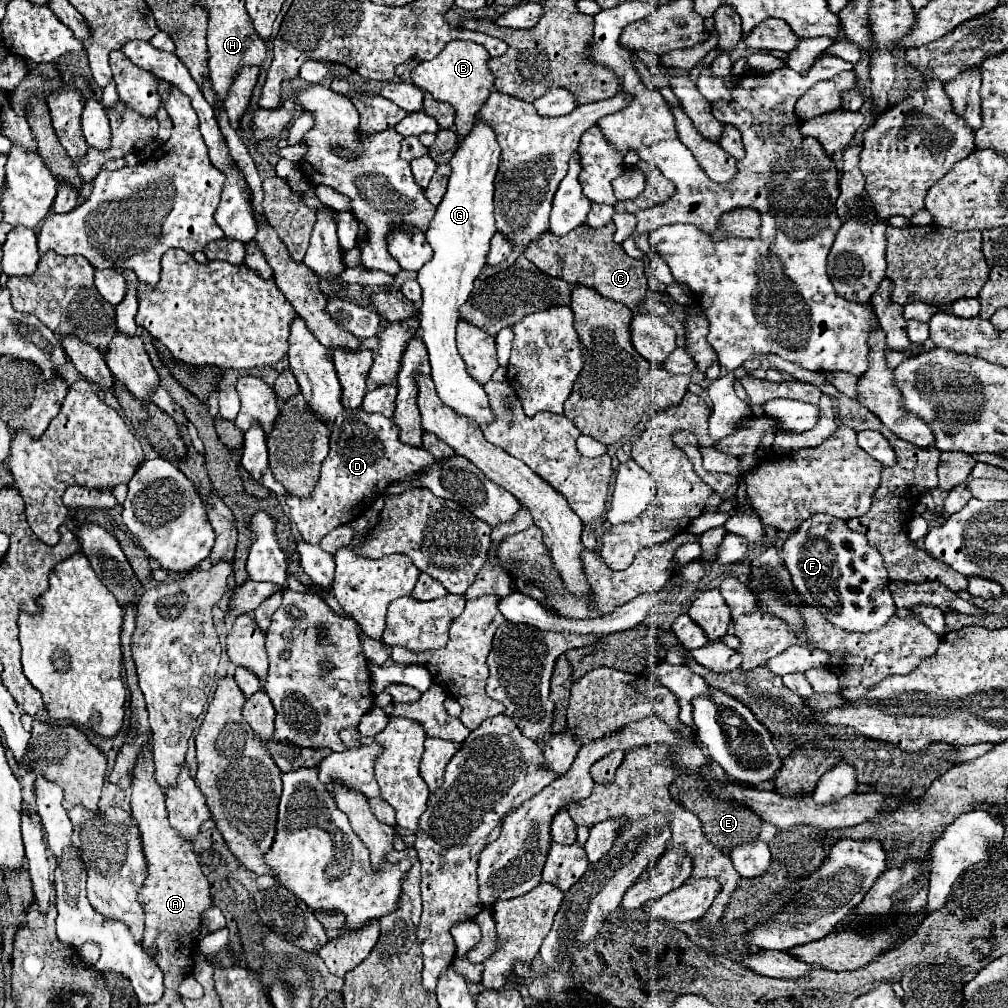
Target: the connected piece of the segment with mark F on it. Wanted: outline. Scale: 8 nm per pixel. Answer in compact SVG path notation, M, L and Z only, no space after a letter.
M815 514L793 532L781 550L785 568L799 594L839 628L855 632L879 630L893 614L889 576L883 558L867 542L865 534L851 530L831 514Z

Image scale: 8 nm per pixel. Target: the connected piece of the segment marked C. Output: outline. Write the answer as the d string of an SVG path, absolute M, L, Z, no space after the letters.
M613 222L605 224L603 228L577 226L565 236L543 232L537 240L533 240L525 248L523 254L541 272L561 278L569 284L583 284L583 286L595 288L601 296L609 300L617 300L635 312L647 294L647 278L643 272L643 260L635 260L627 256L625 250L613 242L613 234L615 234Z

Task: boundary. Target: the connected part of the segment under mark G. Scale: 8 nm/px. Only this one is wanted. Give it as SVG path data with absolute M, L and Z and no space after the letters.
M475 122L473 130L469 136L465 136L459 142L459 148L455 152L455 156L451 158L451 178L449 178L449 186L447 192L441 200L441 204L437 206L437 212L429 224L429 230L425 232L427 242L433 248L433 258L417 272L417 282L421 286L421 308L419 308L419 320L421 320L421 338L425 342L425 346L429 348L429 360L431 360L431 378L435 382L437 394L439 398L451 406L453 410L457 410L457 414L467 416L475 426L483 426L485 422L493 422L493 414L489 408L489 400L487 394L483 390L481 384L477 384L465 370L465 362L457 352L455 346L455 326L459 320L459 308L465 304L465 300L469 298L471 290L473 290L473 282L479 276L481 268L487 262L487 254L489 254L489 242L493 238L493 234L497 232L495 228L495 218L493 218L493 180L497 174L497 166L499 166L499 144L495 140L493 130L489 128L489 124L483 122Z

